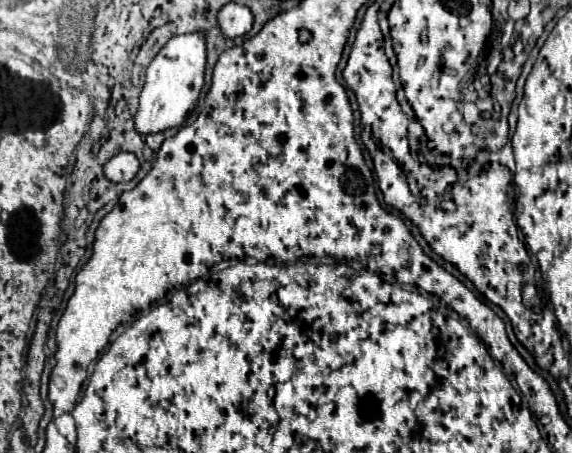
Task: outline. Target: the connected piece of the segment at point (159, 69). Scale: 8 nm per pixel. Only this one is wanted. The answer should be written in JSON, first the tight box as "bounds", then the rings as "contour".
{"bounds":[135,32,205,134],"contour":[[[205,32],[173,36],[155,56],[145,72],[145,86],[139,96],[139,110],[135,114],[135,130],[139,134],[155,134],[167,128],[181,126],[195,108],[205,72]]]}

